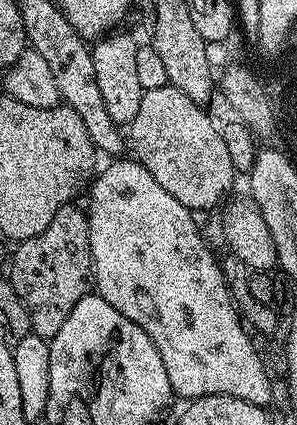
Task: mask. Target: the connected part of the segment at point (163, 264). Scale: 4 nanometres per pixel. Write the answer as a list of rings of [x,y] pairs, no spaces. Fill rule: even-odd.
[[[136,159],[122,160],[111,160],[111,165],[103,173],[101,170],[93,178],[88,189],[88,194],[90,193],[90,209],[88,208],[90,260],[92,262],[92,281],[96,286],[97,296],[102,297],[108,303],[112,303],[112,307],[116,307],[116,311],[120,311],[120,315],[132,319],[132,323],[140,326],[148,335],[148,339],[152,339],[156,351],[160,351],[160,359],[164,359],[164,371],[168,371],[171,394],[178,396],[179,393],[180,396],[186,397],[185,399],[228,395],[236,399],[244,399],[253,405],[269,406],[269,401],[274,397],[274,389],[270,386],[270,377],[266,374],[266,365],[262,362],[257,347],[250,342],[251,334],[248,332],[247,326],[239,314],[238,307],[234,304],[234,299],[230,295],[230,288],[226,285],[219,258],[217,256],[214,258],[213,251],[206,246],[206,241],[202,238],[197,223],[194,222],[195,214],[186,209],[184,203],[180,203],[180,199],[172,199],[172,195],[168,195],[168,191],[164,191],[164,187],[160,187],[160,183],[156,183],[156,179],[152,179],[152,175],[148,172],[146,166],[141,165]]]

